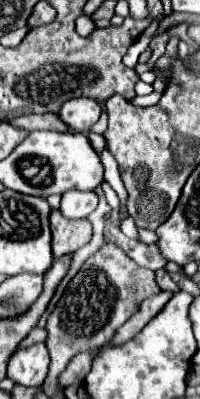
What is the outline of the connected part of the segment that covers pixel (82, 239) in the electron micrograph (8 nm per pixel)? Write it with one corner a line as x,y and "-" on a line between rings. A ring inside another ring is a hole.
60,209
50,213
50,229
52,253
56,259
78,251
92,239
92,223
88,219
68,219
60,213

